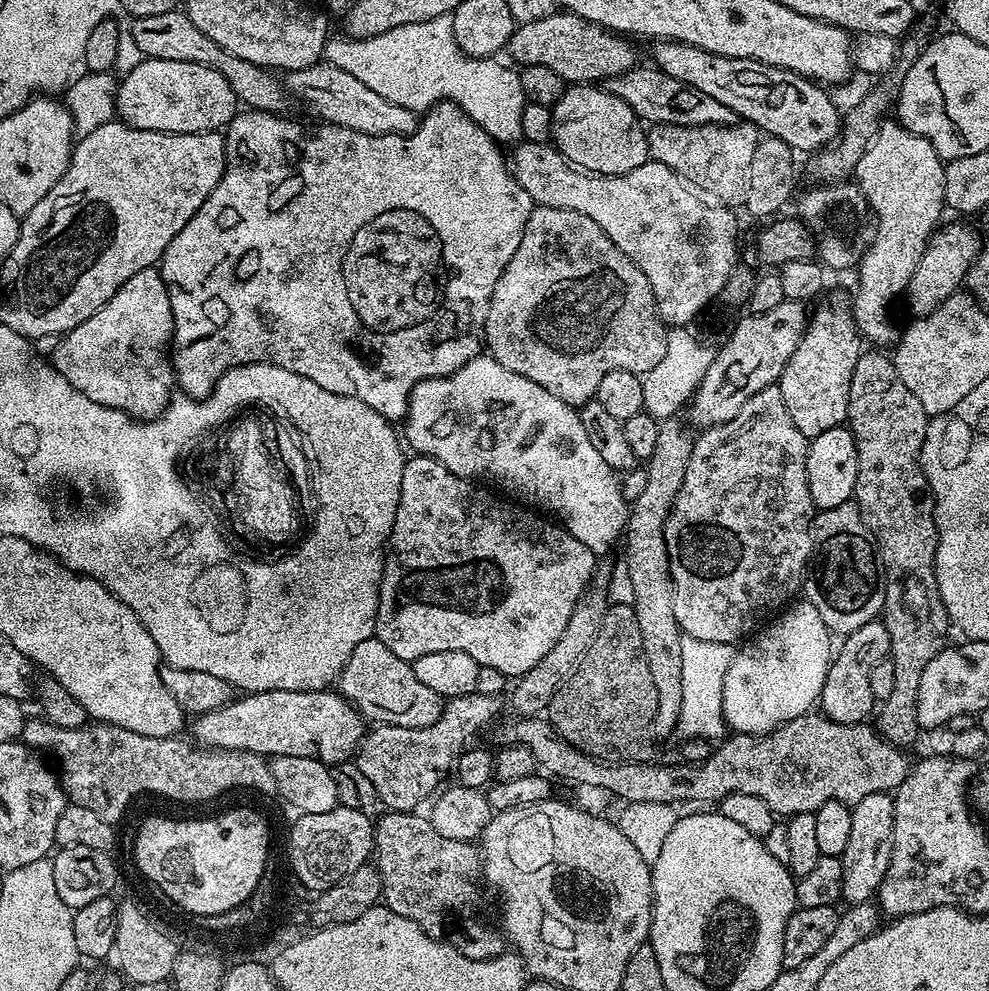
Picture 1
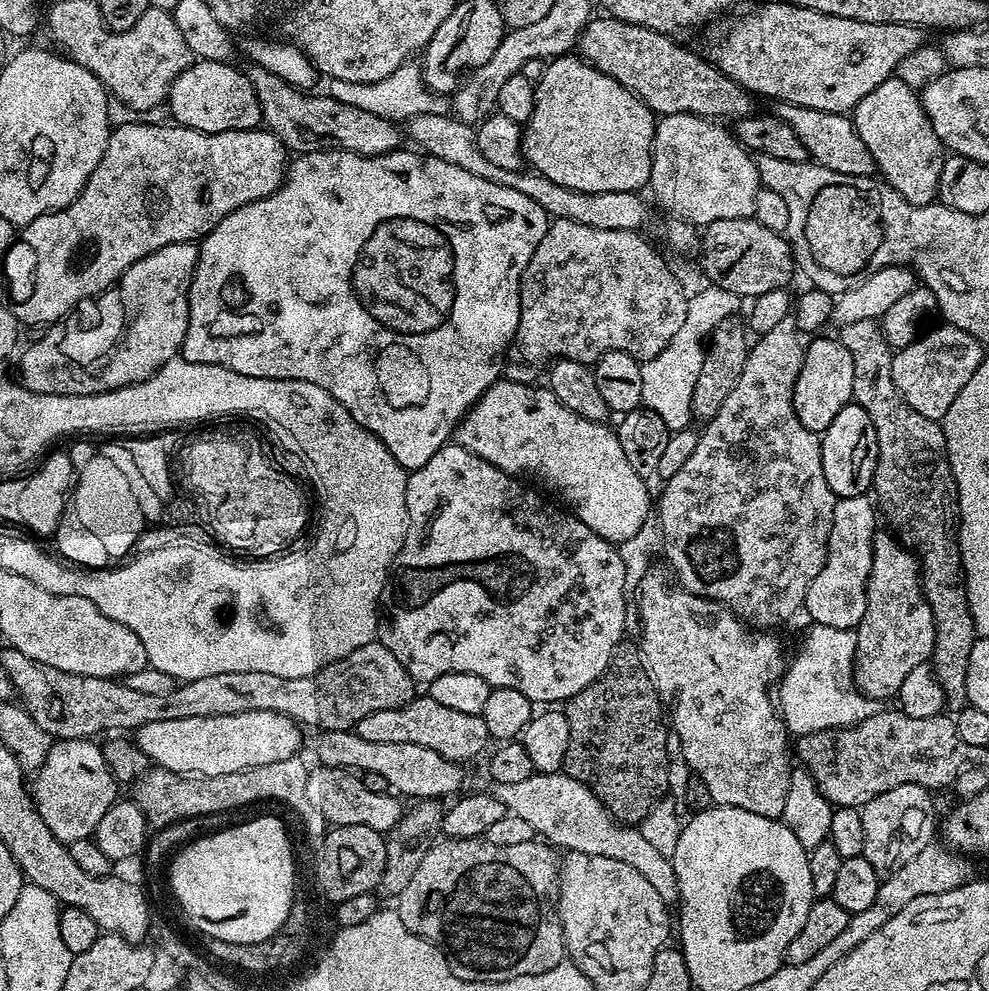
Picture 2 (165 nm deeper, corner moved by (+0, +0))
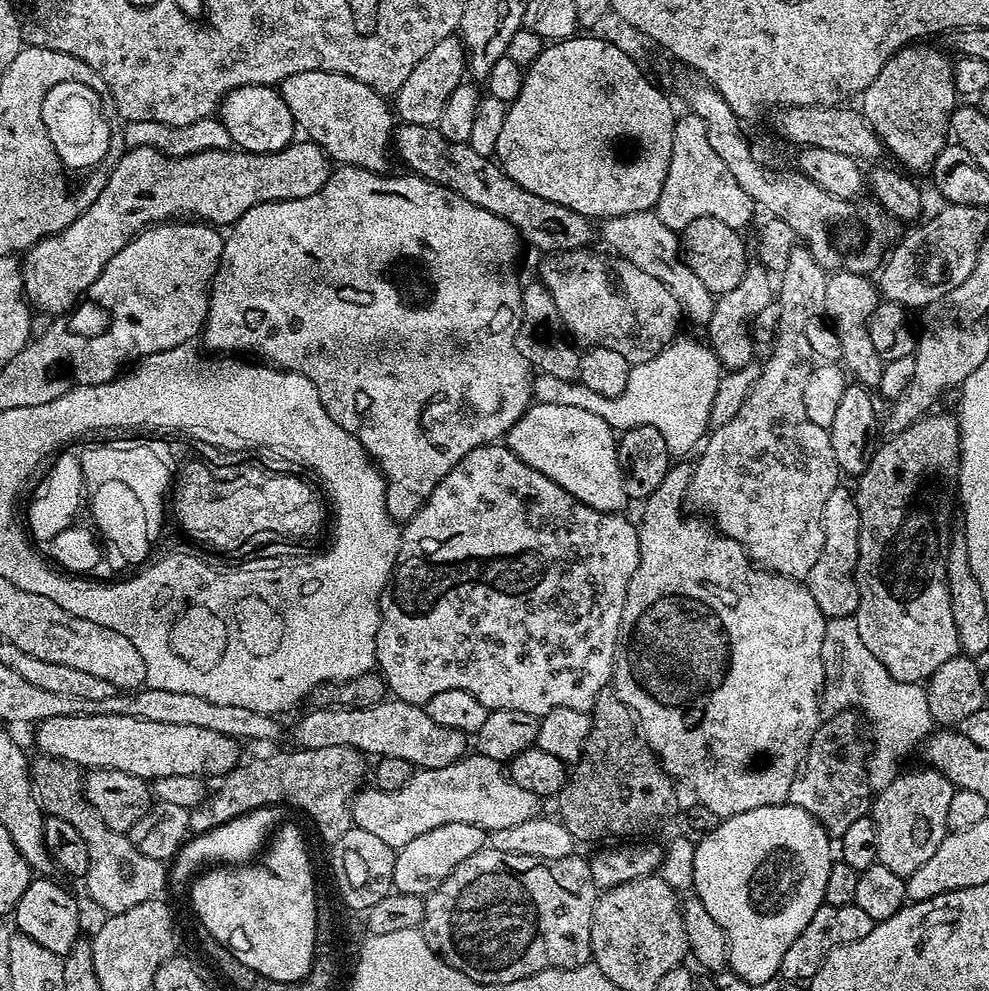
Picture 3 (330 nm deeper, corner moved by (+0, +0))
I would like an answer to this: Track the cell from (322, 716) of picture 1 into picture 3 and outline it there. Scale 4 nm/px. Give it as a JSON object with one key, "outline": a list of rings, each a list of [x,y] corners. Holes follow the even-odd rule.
{"outline":[[[55,716],[46,718],[41,724],[35,725],[36,744],[45,756],[53,756],[65,760],[80,770],[93,768],[113,768],[122,770],[131,776],[139,776],[149,782],[166,774],[190,774],[205,778],[222,778],[241,763],[241,745],[235,736],[218,734],[218,730],[206,730],[203,726],[170,726],[166,722],[146,722],[142,718],[126,718],[125,716]]]}

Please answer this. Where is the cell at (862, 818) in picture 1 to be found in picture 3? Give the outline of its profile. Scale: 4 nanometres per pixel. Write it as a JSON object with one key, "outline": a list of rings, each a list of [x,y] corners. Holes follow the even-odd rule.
{"outline":[[[919,767],[913,772],[901,771],[894,782],[886,786],[886,790],[875,793],[870,809],[872,821],[878,830],[878,863],[905,878],[914,874],[918,866],[923,866],[933,856],[934,850],[942,846],[942,838],[949,833],[946,813],[954,785],[938,770]]]}

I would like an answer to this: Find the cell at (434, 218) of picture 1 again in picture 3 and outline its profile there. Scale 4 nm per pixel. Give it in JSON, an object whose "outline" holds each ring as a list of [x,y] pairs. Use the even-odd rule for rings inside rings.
{"outline":[[[341,164],[333,167],[332,172],[328,175],[326,186],[322,186],[322,190],[318,190],[318,194],[310,194],[310,198],[279,200],[269,204],[259,204],[250,210],[246,210],[246,214],[242,214],[242,218],[238,218],[236,223],[231,225],[229,232],[232,233],[227,233],[224,236],[224,249],[222,250],[220,265],[216,268],[216,273],[208,289],[208,317],[204,319],[202,341],[204,340],[205,344],[203,347],[213,353],[244,354],[240,352],[249,352],[252,355],[249,357],[259,358],[271,367],[283,368],[285,372],[300,372],[306,378],[310,378],[310,382],[314,382],[314,386],[318,390],[318,398],[322,398],[322,406],[326,406],[326,414],[330,414],[330,418],[334,418],[334,422],[338,422],[338,426],[342,426],[342,430],[354,434],[354,438],[358,438],[358,442],[362,442],[362,446],[368,451],[369,456],[376,461],[377,468],[383,472],[388,485],[386,506],[393,520],[407,522],[426,502],[426,498],[430,498],[430,494],[434,494],[434,486],[438,486],[438,482],[442,482],[442,478],[446,478],[446,474],[450,474],[450,470],[454,470],[454,466],[458,466],[458,462],[462,462],[462,458],[466,458],[466,454],[470,454],[470,450],[474,450],[483,444],[497,443],[501,438],[507,437],[508,432],[514,426],[514,422],[518,422],[518,418],[524,416],[528,405],[533,403],[532,378],[534,368],[530,361],[522,358],[522,354],[518,354],[518,346],[516,345],[516,335],[522,322],[522,280],[516,277],[516,255],[519,254],[520,248],[522,249],[522,241],[516,228],[510,226],[510,222],[506,222],[498,214],[490,214],[488,210],[482,210],[480,206],[474,206],[474,202],[466,202],[466,198],[454,194],[454,190],[444,188],[441,184],[424,180],[415,174],[392,175],[379,174],[370,172],[365,168],[355,168],[349,164]]]}

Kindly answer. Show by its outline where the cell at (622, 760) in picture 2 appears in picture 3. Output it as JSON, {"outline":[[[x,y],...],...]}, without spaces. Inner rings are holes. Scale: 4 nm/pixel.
{"outline":[[[602,694],[594,702],[592,711],[590,713],[592,718],[592,725],[590,726],[590,738],[586,738],[586,746],[584,752],[580,755],[580,760],[571,769],[567,785],[563,792],[558,797],[560,803],[560,812],[558,812],[558,819],[564,823],[566,830],[570,830],[570,834],[577,842],[584,842],[584,840],[604,840],[600,842],[608,842],[613,838],[644,838],[647,832],[652,832],[655,828],[660,828],[672,815],[677,815],[678,809],[676,806],[676,784],[673,777],[669,776],[664,769],[664,765],[652,751],[648,745],[648,741],[644,739],[643,735],[638,731],[638,721],[631,708],[619,700],[614,694]]]}

